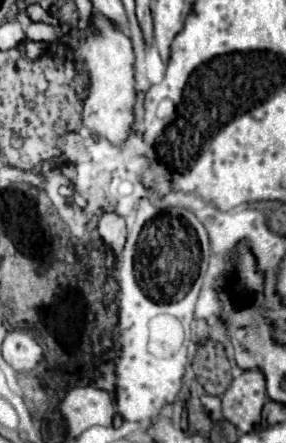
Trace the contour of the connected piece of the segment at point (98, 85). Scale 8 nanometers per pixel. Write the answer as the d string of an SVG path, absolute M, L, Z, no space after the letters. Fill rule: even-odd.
M97 16L93 20L93 28L85 38L79 38L77 30L73 28L65 40L69 40L75 46L75 58L91 76L91 90L83 108L83 126L115 146L123 144L133 130L135 122L133 108L137 98L131 40L103 16Z

